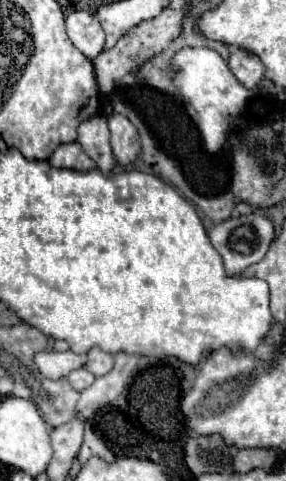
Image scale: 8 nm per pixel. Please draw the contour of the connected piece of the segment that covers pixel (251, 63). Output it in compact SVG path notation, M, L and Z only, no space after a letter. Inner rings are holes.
M238 48L238 50L230 56L228 66L230 66L230 70L234 72L234 76L240 80L240 84L244 84L246 88L258 86L260 80L262 80L262 76L264 76L264 66L262 66L262 62L260 62L254 54L246 52L244 48Z

